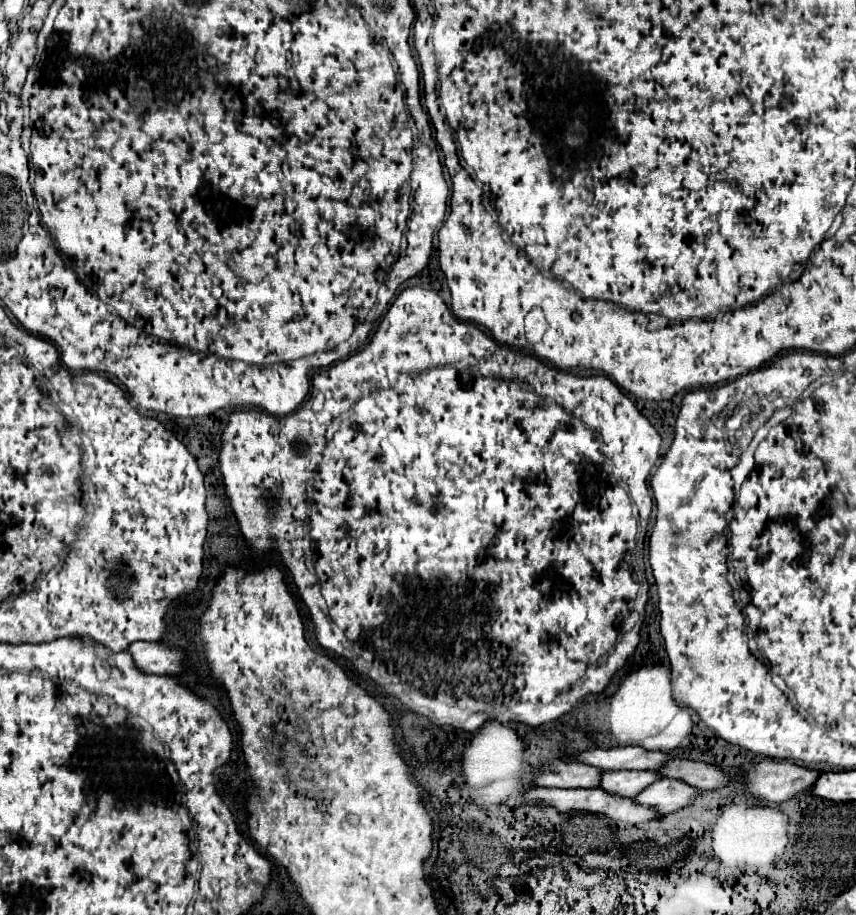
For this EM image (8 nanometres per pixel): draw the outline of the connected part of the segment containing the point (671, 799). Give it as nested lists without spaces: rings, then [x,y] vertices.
[[[664,778],[662,782],[648,786],[648,790],[642,790],[642,794],[636,796],[636,802],[642,802],[642,806],[654,806],[662,814],[670,814],[686,808],[698,796],[700,790],[696,786],[690,786],[688,782],[678,778]]]

